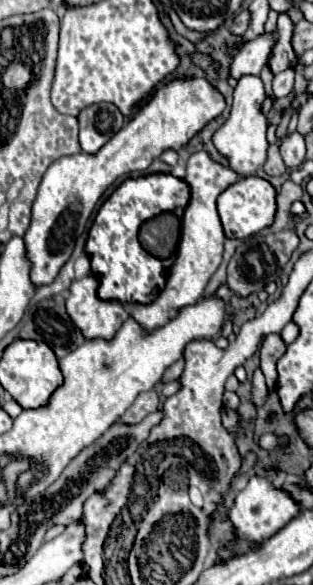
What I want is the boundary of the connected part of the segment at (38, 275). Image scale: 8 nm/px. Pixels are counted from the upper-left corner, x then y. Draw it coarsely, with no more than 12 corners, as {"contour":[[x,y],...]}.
{"contour":[[179,77],[97,153],[57,159],[25,233],[51,283],[117,177],[179,151],[219,117],[205,77]]}

